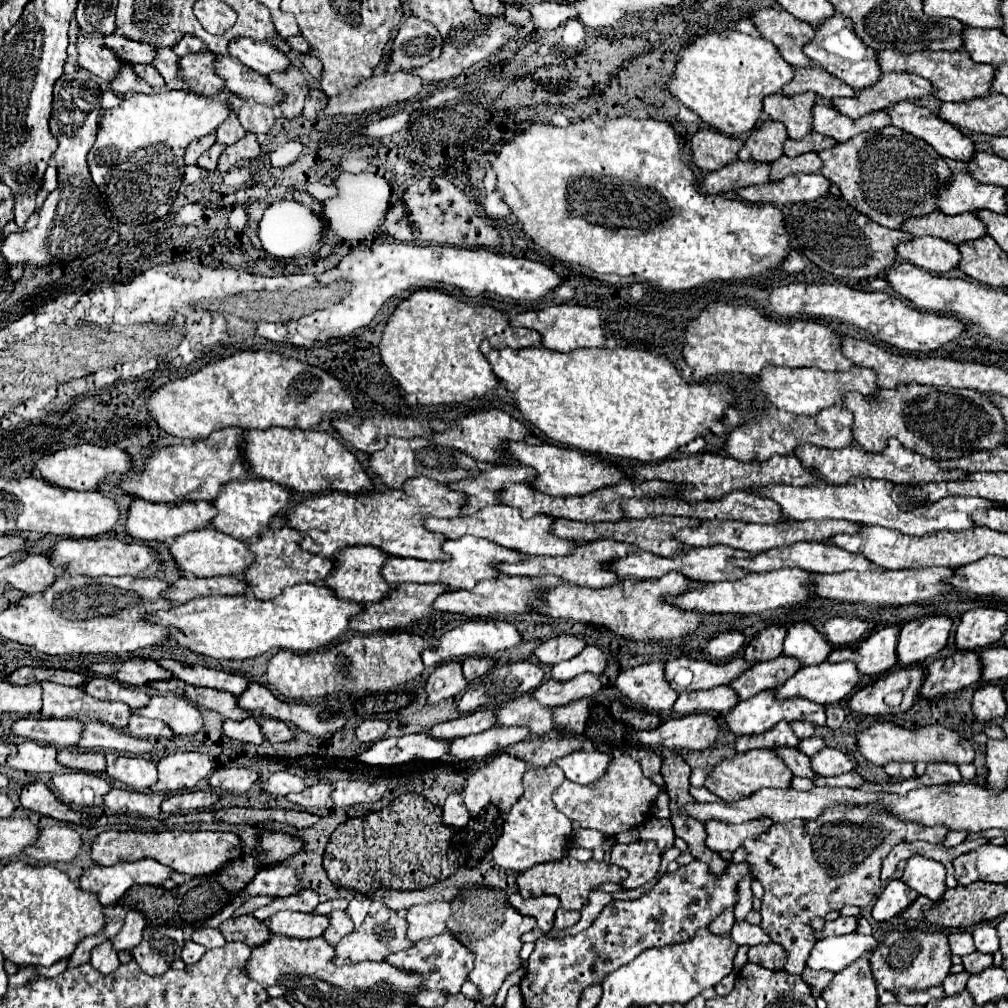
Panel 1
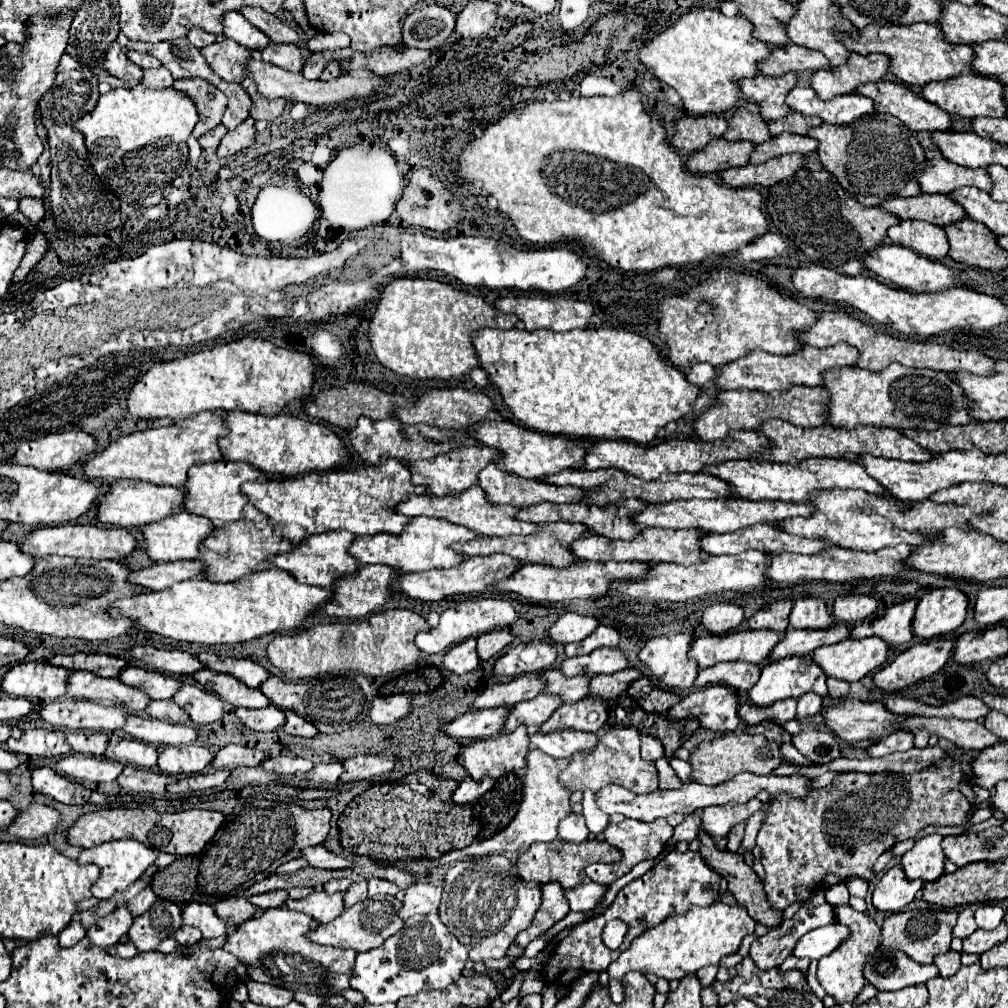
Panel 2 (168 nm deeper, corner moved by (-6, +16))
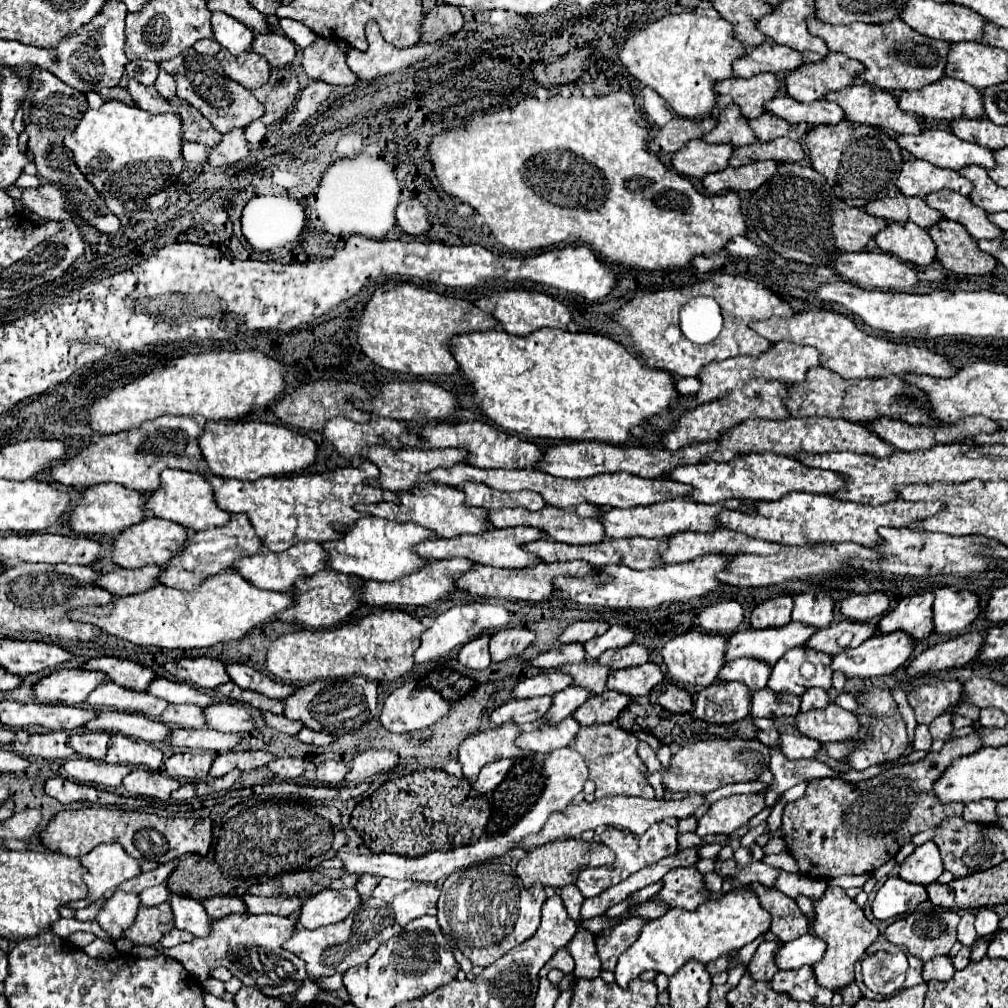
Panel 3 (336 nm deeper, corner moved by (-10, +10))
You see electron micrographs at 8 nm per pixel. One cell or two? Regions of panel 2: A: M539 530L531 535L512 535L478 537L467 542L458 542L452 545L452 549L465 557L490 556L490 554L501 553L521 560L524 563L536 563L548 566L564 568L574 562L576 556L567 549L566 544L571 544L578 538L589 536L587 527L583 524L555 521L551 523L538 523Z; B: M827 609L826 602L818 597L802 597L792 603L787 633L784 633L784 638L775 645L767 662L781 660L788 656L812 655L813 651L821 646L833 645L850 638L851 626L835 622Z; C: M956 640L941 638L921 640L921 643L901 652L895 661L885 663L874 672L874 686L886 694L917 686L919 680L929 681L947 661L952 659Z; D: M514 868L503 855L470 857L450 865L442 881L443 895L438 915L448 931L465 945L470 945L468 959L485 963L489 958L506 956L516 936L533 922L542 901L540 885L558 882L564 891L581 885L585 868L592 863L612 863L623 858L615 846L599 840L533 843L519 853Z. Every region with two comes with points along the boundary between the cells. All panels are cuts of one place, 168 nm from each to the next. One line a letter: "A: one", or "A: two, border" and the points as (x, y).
A: one
B: two, border (834, 621), (828, 627), (817, 629), (789, 627)
C: one
D: two, border (515, 867), (517, 874), (525, 882), (539, 885)

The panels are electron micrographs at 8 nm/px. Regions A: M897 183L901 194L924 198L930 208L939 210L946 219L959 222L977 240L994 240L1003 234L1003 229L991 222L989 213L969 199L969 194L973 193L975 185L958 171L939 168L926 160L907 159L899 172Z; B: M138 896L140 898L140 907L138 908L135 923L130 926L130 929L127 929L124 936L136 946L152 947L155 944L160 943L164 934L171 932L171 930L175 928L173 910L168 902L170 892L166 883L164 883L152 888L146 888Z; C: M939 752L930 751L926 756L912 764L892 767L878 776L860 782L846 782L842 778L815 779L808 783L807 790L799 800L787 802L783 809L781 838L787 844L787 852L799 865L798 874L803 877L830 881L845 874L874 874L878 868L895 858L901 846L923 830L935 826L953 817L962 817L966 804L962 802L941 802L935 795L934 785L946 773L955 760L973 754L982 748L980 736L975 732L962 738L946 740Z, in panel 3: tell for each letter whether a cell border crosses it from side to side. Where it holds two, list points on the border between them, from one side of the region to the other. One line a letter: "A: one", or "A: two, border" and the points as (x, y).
A: two, border (968, 197), (958, 191), (944, 188), (932, 192), (924, 198)
B: two, border (167, 902), (163, 901), (153, 906), (140, 907)
C: one

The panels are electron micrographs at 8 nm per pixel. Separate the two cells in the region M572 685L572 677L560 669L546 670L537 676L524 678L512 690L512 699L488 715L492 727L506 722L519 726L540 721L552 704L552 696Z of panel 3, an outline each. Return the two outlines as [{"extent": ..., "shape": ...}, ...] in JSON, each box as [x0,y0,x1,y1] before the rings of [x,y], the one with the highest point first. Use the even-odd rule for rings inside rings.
[{"extent":[512,669,572,699],"shape":[[[560,669],[546,670],[537,676],[524,678],[512,690],[512,699],[554,696],[572,685],[572,677],[563,674]]]},{"extent":[488,696,552,727],"shape":[[[552,696],[526,699],[509,699],[488,715],[488,723],[492,727],[503,726],[506,722],[519,726],[540,721],[552,704]]]}]

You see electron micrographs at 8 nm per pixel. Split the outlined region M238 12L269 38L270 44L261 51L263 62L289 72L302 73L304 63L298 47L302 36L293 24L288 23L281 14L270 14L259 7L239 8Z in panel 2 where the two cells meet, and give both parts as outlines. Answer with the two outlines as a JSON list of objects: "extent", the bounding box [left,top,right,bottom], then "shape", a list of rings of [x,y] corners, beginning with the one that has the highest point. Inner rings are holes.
[{"extent":[238,7,302,44],"shape":[[[259,7],[239,8],[238,12],[255,28],[261,30],[270,42],[283,44],[299,43],[302,40],[301,33],[294,29],[293,24],[288,23],[281,14],[270,14]]]},{"extent":[261,42,302,73],"shape":[[[270,42],[261,51],[263,62],[268,62],[275,67],[284,68],[289,72],[302,73],[302,53],[299,43],[277,44]]]}]

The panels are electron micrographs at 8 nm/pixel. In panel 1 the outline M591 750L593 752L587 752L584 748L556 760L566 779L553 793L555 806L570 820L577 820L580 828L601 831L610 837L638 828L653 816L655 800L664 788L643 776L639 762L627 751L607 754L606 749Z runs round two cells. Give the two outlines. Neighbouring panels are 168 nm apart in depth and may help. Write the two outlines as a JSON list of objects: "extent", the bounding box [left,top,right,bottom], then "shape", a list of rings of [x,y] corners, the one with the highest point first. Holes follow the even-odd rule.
[{"extent":[556,748,611,786],"shape":[[[584,748],[556,760],[557,767],[561,768],[566,779],[587,786],[605,776],[611,763],[611,752],[607,754],[606,749],[591,750],[593,752],[587,752],[588,749]]]},{"extent":[553,751,663,837],"shape":[[[615,751],[605,776],[587,786],[565,779],[553,793],[553,802],[567,818],[577,820],[581,824],[580,828],[594,829],[615,837],[621,832],[638,828],[652,817],[655,800],[663,791],[662,785],[654,784],[643,776],[639,762],[633,760],[627,751]]]}]

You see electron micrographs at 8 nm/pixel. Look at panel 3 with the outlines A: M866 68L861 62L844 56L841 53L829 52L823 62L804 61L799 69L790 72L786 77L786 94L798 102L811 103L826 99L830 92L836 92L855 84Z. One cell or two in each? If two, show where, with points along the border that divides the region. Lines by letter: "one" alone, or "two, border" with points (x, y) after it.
A: one

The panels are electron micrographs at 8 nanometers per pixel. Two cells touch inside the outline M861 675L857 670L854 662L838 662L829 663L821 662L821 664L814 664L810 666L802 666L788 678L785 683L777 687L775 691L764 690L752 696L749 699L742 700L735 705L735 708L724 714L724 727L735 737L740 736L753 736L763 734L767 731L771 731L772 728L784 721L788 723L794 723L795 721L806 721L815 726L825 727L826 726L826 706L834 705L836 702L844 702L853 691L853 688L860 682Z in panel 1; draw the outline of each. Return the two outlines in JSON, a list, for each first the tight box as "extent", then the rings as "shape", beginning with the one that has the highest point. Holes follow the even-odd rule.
[{"extent":[774,662,861,707],"shape":[[[821,662],[810,666],[802,666],[788,678],[785,683],[777,687],[774,696],[777,700],[792,700],[792,698],[803,698],[824,707],[834,705],[836,702],[844,702],[860,682],[861,675],[854,662],[829,663]]]},{"extent":[724,690,826,737],"shape":[[[764,690],[749,699],[742,700],[735,705],[735,708],[724,714],[724,727],[735,737],[753,736],[771,731],[772,728],[784,721],[794,723],[795,721],[806,721],[815,726],[826,726],[826,707],[813,703],[803,698],[792,698],[792,700],[777,700],[774,691]]]}]

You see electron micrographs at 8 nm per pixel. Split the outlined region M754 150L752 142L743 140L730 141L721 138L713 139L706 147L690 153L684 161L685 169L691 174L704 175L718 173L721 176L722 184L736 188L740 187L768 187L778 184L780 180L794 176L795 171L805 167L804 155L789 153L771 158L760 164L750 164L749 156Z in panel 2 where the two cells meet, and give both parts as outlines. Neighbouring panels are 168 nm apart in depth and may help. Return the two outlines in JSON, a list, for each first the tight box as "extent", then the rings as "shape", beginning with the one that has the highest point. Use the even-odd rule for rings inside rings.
[{"extent":[684,139,754,175],"shape":[[[713,139],[706,147],[690,153],[684,161],[685,169],[691,174],[704,175],[718,173],[728,168],[745,166],[754,150],[752,142]]]},{"extent":[718,153,805,188],"shape":[[[789,153],[771,158],[760,164],[747,163],[745,166],[728,168],[718,172],[722,184],[736,188],[768,187],[778,184],[780,180],[794,176],[795,171],[805,167],[804,155]]]}]

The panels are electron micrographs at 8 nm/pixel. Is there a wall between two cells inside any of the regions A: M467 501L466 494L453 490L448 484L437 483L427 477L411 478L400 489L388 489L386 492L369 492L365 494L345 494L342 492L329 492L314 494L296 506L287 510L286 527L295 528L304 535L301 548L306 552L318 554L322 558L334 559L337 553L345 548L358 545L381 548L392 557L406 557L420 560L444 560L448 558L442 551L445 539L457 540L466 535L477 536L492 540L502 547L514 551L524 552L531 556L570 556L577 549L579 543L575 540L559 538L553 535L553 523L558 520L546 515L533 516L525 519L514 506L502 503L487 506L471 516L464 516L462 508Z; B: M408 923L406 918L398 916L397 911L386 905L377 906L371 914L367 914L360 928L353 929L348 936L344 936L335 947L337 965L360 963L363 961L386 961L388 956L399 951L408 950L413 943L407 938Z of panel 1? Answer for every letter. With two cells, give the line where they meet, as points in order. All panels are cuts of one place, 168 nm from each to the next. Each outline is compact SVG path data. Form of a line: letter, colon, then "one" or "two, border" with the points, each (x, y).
A: two, border (463, 516), (450, 518), (431, 516), (424, 521), (426, 527), (445, 538)
B: one

